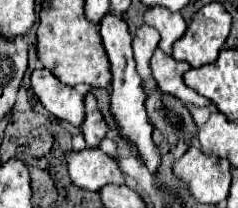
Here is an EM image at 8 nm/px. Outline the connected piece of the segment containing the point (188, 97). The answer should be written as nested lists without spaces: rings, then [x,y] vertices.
[[[159,47],[155,49],[155,53],[151,57],[153,79],[157,81],[161,93],[167,93],[167,95],[177,97],[187,107],[211,107],[213,105],[211,101],[207,101],[205,97],[201,97],[199,93],[195,93],[193,89],[189,89],[183,83],[183,73],[187,69],[191,69],[187,65],[187,61],[175,61],[173,57],[165,55]]]

